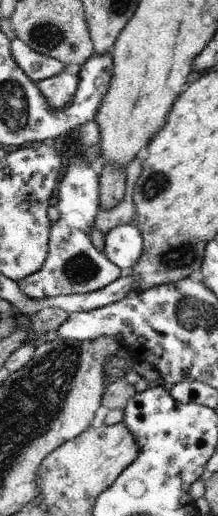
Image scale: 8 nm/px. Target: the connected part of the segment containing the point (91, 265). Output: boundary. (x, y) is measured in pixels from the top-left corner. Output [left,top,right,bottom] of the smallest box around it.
[18,140,125,299]

